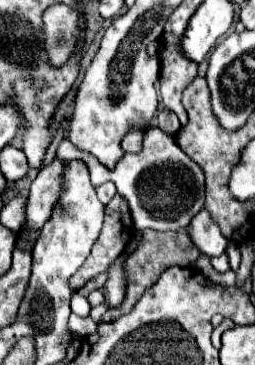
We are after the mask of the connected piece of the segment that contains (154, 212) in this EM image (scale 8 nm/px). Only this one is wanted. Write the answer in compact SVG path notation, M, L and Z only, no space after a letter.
M147 128L143 138L143 148L137 154L125 154L113 172L105 170L93 156L79 152L67 138L63 138L57 146L57 158L67 160L83 160L89 164L91 182L95 186L103 182L113 182L117 192L127 200L133 226L137 230L185 230L191 218L203 208L205 202L205 174L201 166L197 166L175 142L173 136L165 134L161 128Z

